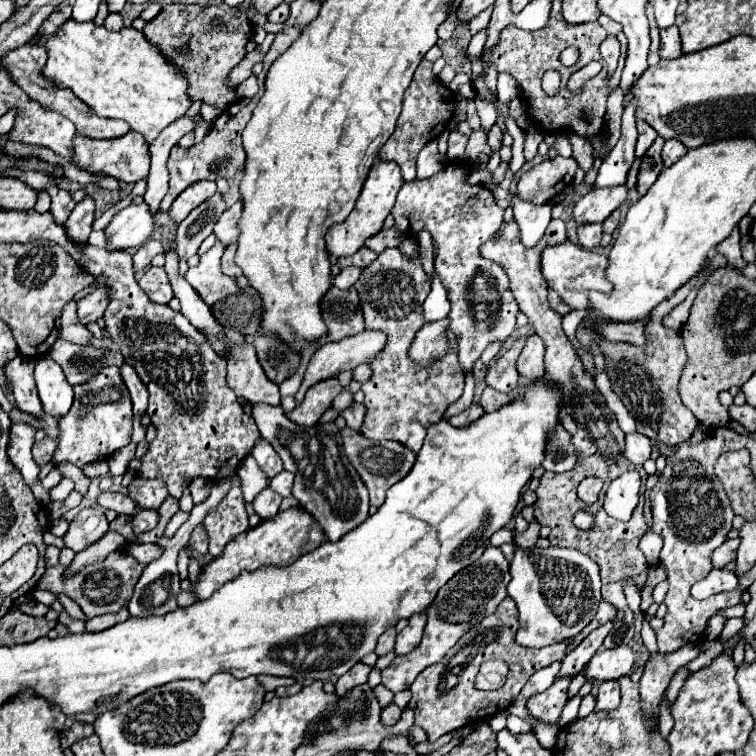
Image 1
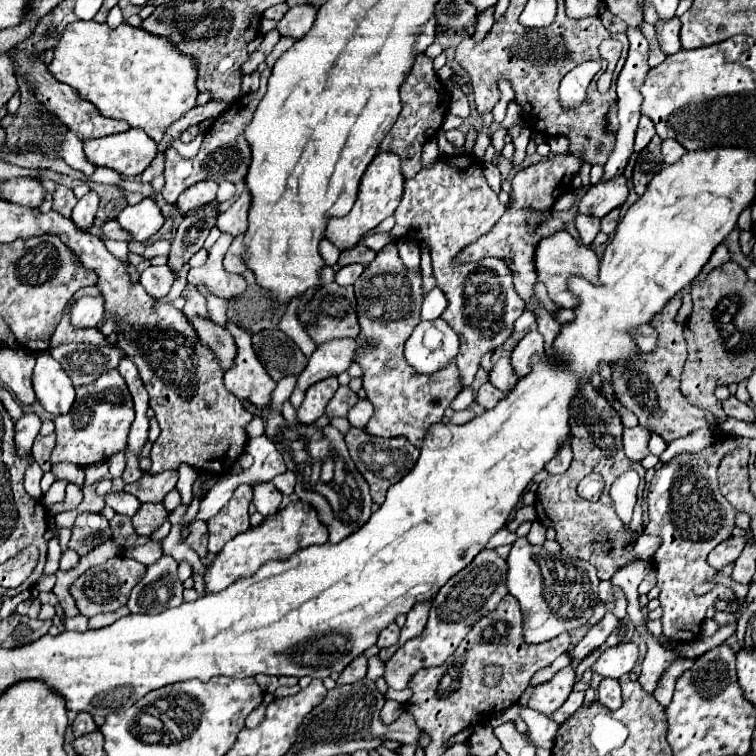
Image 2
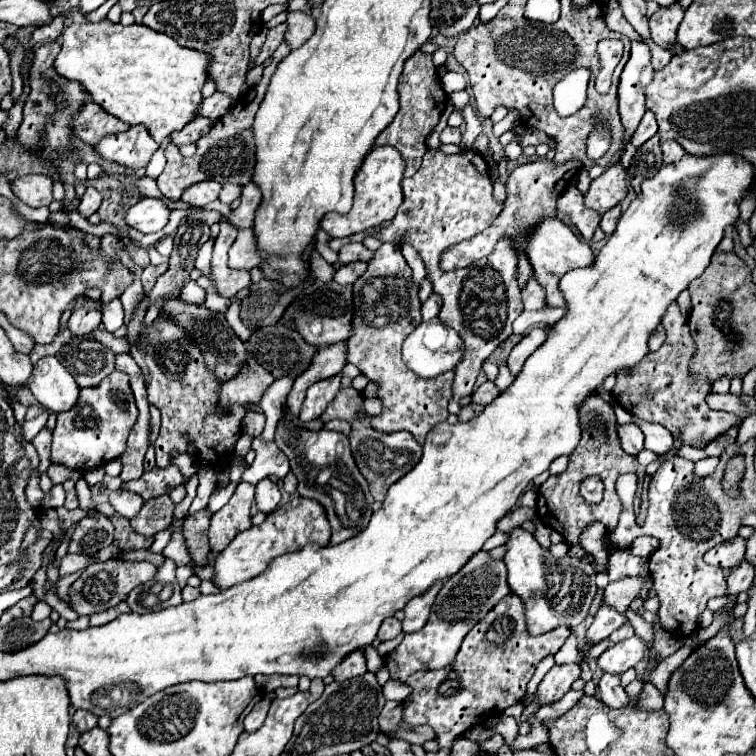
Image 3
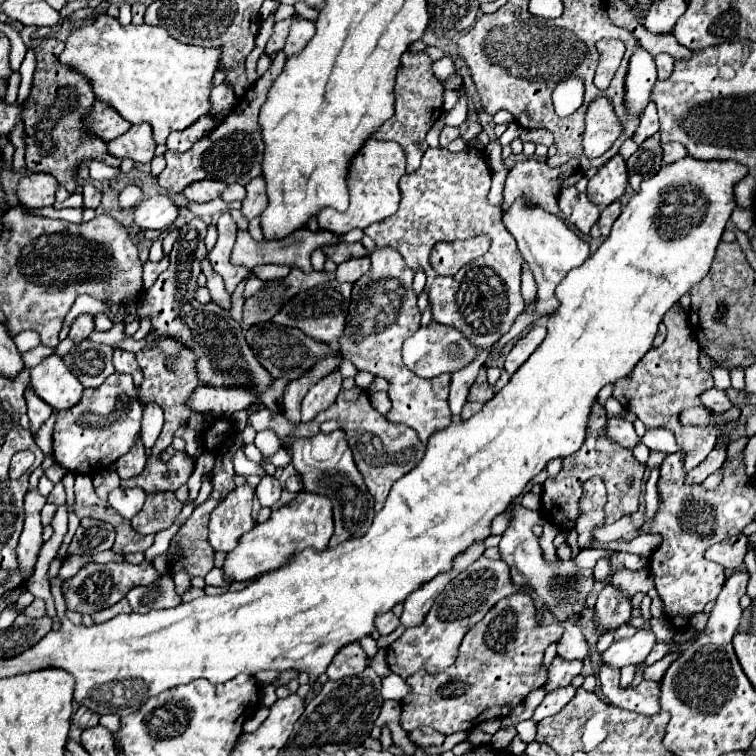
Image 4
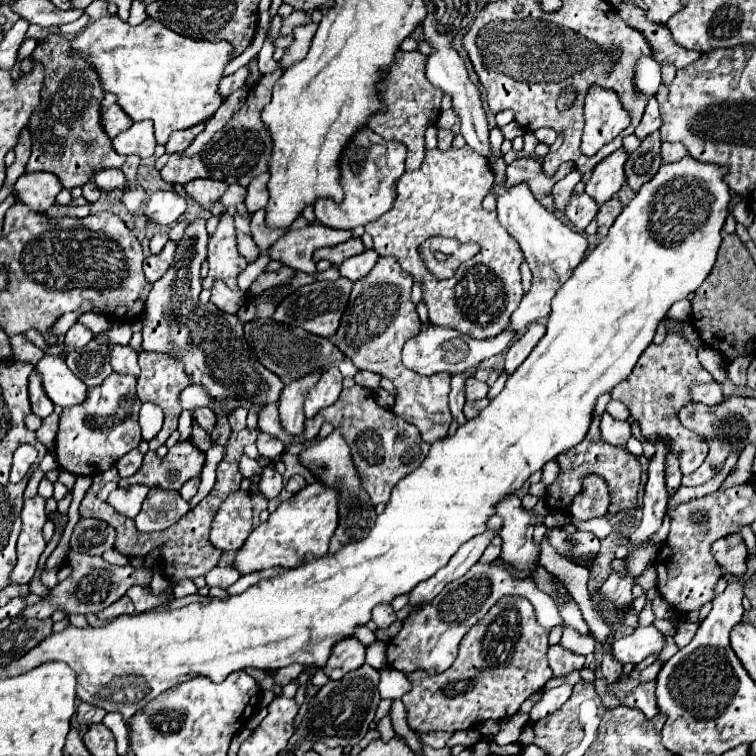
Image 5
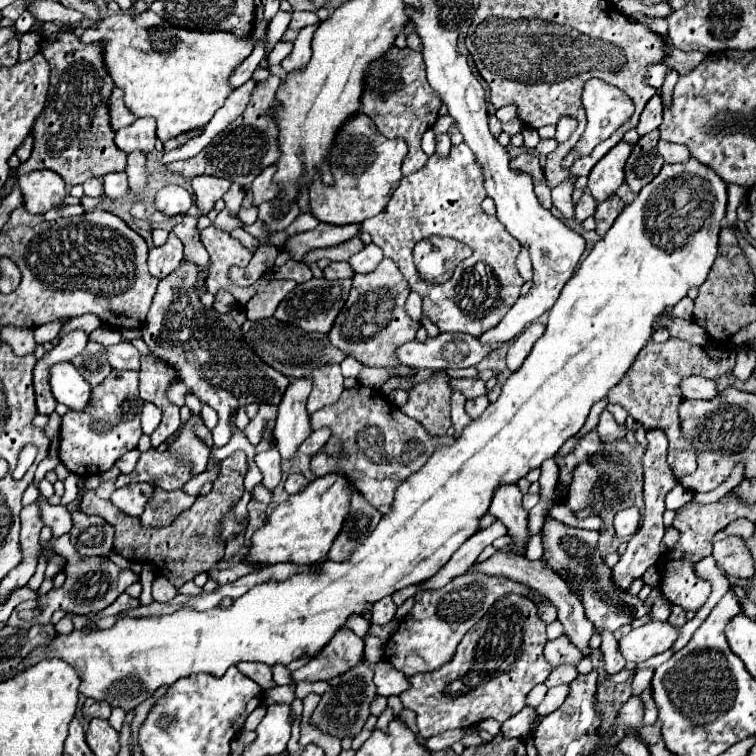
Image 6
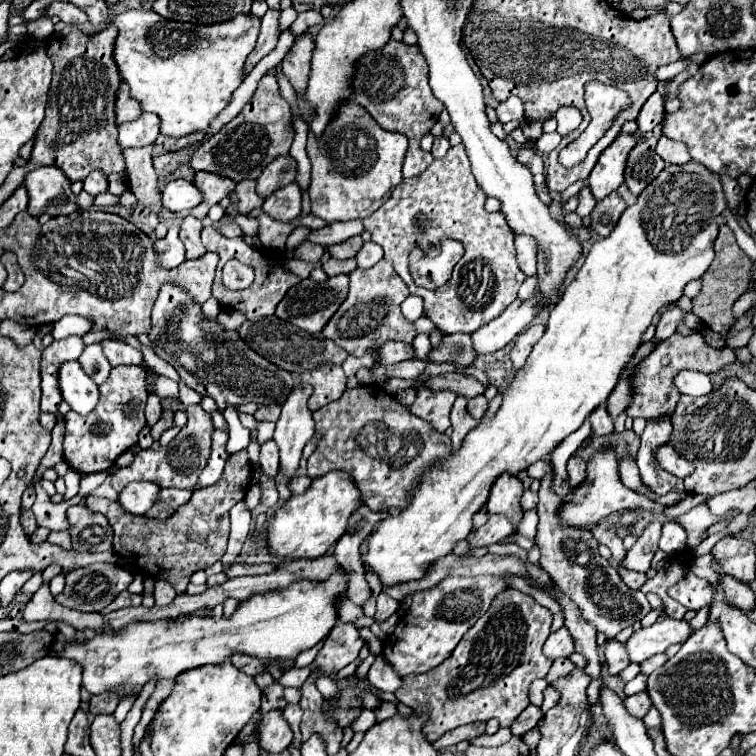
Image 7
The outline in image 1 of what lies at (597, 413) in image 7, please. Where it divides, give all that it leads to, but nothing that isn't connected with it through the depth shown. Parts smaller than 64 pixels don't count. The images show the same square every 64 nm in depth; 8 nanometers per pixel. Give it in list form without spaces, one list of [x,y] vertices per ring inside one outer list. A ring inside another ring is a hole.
[[[628,434],[626,436],[626,458],[632,462],[632,464],[644,464],[650,454],[652,454],[652,446],[650,446],[650,440],[644,438],[644,434]]]

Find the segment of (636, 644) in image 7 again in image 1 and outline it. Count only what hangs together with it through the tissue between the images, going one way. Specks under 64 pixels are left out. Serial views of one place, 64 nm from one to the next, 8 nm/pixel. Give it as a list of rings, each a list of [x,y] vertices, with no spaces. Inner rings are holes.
[[[616,646],[612,650],[598,650],[584,672],[586,680],[618,680],[634,666],[634,650],[630,646]]]

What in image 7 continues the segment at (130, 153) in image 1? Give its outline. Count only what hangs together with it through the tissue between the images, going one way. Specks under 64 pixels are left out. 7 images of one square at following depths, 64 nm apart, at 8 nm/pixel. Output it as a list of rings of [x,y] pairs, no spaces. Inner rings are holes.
[[[142,114],[138,120],[122,124],[118,130],[118,144],[122,148],[142,148],[154,144],[160,134],[160,120],[154,114]]]

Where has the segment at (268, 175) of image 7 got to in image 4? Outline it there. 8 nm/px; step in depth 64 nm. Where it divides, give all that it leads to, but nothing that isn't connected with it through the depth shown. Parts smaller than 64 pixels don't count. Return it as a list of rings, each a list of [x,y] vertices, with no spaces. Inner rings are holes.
[[[254,178],[252,182],[248,182],[246,186],[246,198],[242,200],[242,216],[250,222],[252,218],[260,216],[264,206],[266,206],[268,198],[266,198],[266,190],[264,190],[264,178]]]

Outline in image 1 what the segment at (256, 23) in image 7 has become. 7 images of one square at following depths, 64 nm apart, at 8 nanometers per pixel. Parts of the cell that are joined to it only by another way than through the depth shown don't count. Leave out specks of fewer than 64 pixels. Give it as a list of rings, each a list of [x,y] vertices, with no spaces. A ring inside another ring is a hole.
[[[66,20],[58,34],[44,42],[48,60],[42,76],[58,88],[70,88],[76,98],[88,104],[102,118],[118,118],[130,124],[130,130],[154,142],[160,130],[178,120],[188,108],[188,86],[176,66],[164,62],[160,52],[136,28],[110,32],[94,22]]]

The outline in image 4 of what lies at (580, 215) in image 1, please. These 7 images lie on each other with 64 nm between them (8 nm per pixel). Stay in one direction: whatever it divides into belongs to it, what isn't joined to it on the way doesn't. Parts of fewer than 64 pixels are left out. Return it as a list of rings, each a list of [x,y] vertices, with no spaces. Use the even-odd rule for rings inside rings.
[[[616,154],[616,158],[610,158],[594,178],[590,178],[588,182],[588,190],[586,196],[590,202],[594,202],[596,206],[604,208],[612,202],[616,202],[628,184],[628,172],[626,172],[626,164],[622,160],[620,154]]]

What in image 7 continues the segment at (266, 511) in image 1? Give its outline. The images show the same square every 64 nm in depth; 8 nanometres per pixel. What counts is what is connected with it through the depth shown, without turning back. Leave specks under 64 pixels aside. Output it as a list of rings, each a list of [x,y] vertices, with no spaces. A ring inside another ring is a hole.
[[[268,440],[266,444],[262,444],[260,450],[260,470],[268,476],[268,478],[276,478],[278,470],[280,470],[280,460],[278,460],[278,446],[274,440]]]

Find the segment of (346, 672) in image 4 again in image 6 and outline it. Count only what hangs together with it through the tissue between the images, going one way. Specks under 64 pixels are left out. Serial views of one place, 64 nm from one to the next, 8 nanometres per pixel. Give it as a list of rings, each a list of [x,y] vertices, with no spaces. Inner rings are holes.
[[[340,630],[336,638],[326,646],[324,654],[320,658],[312,658],[308,664],[304,664],[300,670],[292,672],[292,678],[296,682],[308,680],[332,680],[350,668],[354,668],[364,656],[364,640],[358,638],[352,630]]]

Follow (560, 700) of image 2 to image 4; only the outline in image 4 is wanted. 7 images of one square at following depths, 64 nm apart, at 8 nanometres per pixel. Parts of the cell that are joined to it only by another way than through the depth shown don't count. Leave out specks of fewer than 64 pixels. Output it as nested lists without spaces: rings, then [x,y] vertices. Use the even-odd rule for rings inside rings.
[[[560,656],[554,658],[550,670],[548,670],[548,678],[546,684],[542,686],[544,692],[554,692],[558,688],[570,686],[572,678],[578,676],[582,672],[582,660],[562,660]]]

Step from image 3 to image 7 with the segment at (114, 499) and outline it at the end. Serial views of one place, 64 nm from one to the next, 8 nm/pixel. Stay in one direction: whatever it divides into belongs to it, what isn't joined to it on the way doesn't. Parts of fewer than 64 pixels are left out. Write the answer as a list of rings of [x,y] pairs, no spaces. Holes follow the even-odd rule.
[[[130,482],[120,494],[120,506],[130,514],[144,514],[156,502],[160,488],[152,482]]]

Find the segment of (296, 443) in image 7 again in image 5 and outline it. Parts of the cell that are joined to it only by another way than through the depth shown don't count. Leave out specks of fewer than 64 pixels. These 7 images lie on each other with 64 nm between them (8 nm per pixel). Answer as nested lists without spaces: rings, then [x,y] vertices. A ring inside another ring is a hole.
[[[320,370],[300,378],[300,380],[292,380],[284,386],[282,394],[280,394],[280,402],[278,402],[278,410],[280,410],[280,420],[282,420],[282,428],[292,434],[292,436],[298,436],[302,434],[302,428],[304,428],[304,398],[308,394],[308,390],[318,382],[320,378]]]

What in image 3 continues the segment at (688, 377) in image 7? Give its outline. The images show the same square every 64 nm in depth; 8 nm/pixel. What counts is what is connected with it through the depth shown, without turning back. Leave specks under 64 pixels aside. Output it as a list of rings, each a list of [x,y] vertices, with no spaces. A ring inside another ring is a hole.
[[[712,392],[712,394],[708,394],[706,404],[708,404],[712,410],[732,412],[732,414],[736,414],[740,420],[744,420],[744,418],[750,416],[748,408],[746,408],[746,406],[740,402],[740,398],[734,396],[734,394],[714,394],[714,392]]]

